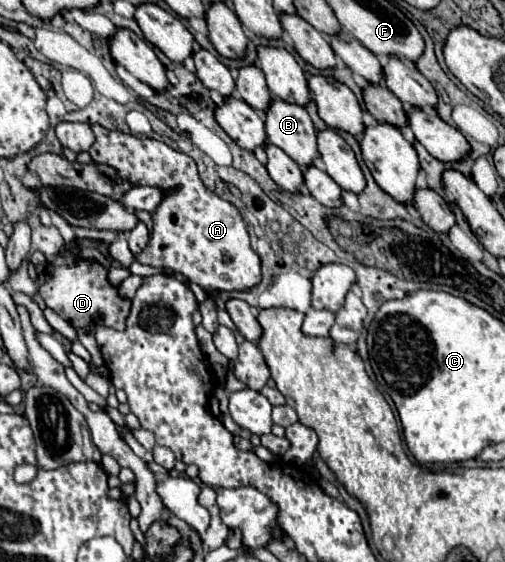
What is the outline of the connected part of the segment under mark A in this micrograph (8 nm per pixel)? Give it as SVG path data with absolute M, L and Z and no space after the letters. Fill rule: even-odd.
M96 123L90 127L96 141L92 143L88 153L96 163L112 165L120 173L120 177L124 177L132 185L162 187L170 193L152 214L154 227L150 241L145 249L135 256L138 262L174 269L206 291L250 289L260 281L260 257L250 247L244 219L232 203L220 199L204 187L196 163L188 155L174 151L166 143L150 137L110 131ZM172 187L180 189L172 191Z

